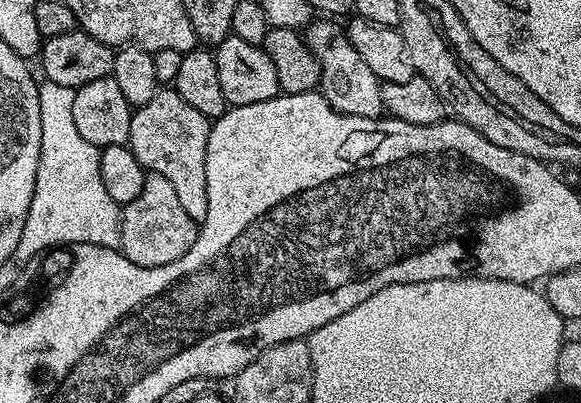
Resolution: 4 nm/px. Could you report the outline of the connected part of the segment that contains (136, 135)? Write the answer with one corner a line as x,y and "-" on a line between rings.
161,87
150,101
133,109
128,144
145,170
163,175
163,179
171,182
175,195
179,195
179,204
191,219
199,223
207,215
205,156
210,128
210,118
195,111
195,107
185,102
176,89

